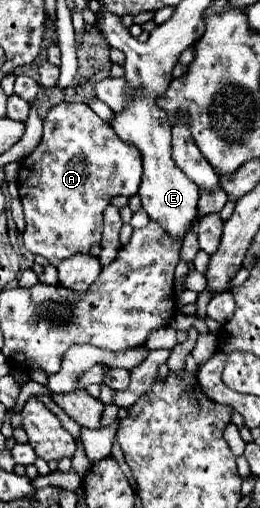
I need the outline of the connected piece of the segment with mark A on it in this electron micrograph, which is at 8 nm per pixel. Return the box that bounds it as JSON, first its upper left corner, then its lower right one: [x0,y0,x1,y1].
[18,103,142,267]

